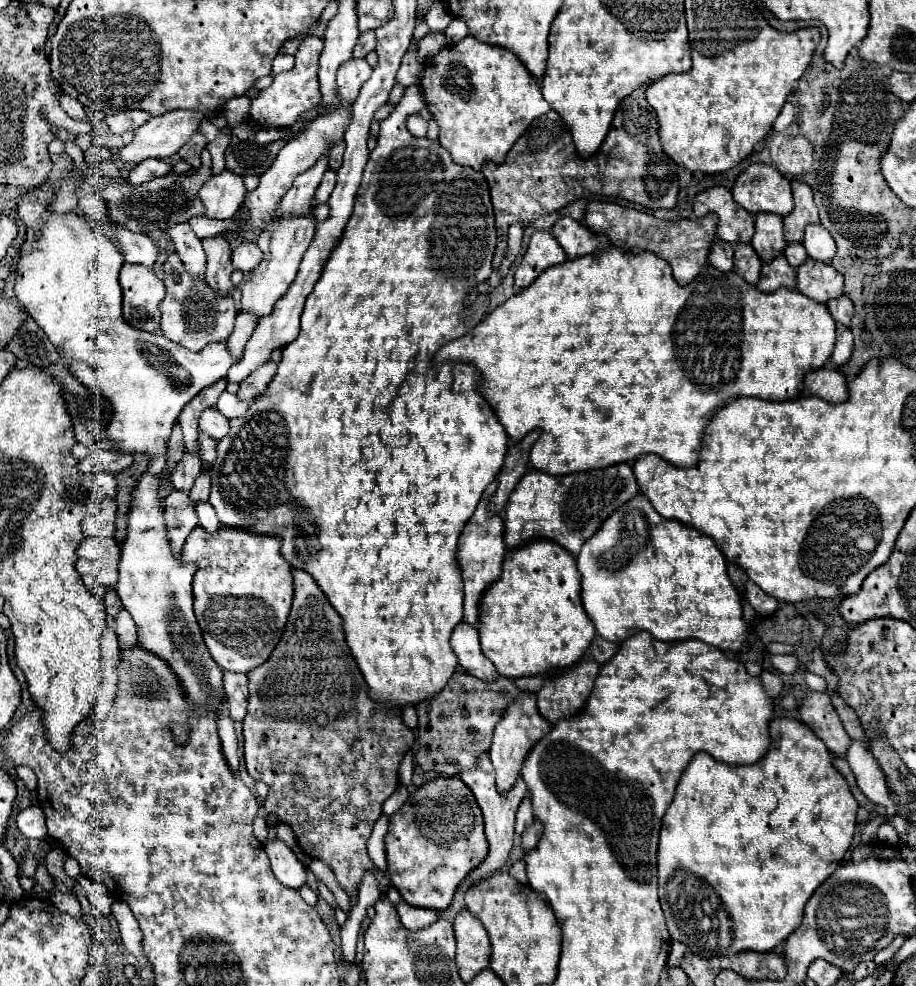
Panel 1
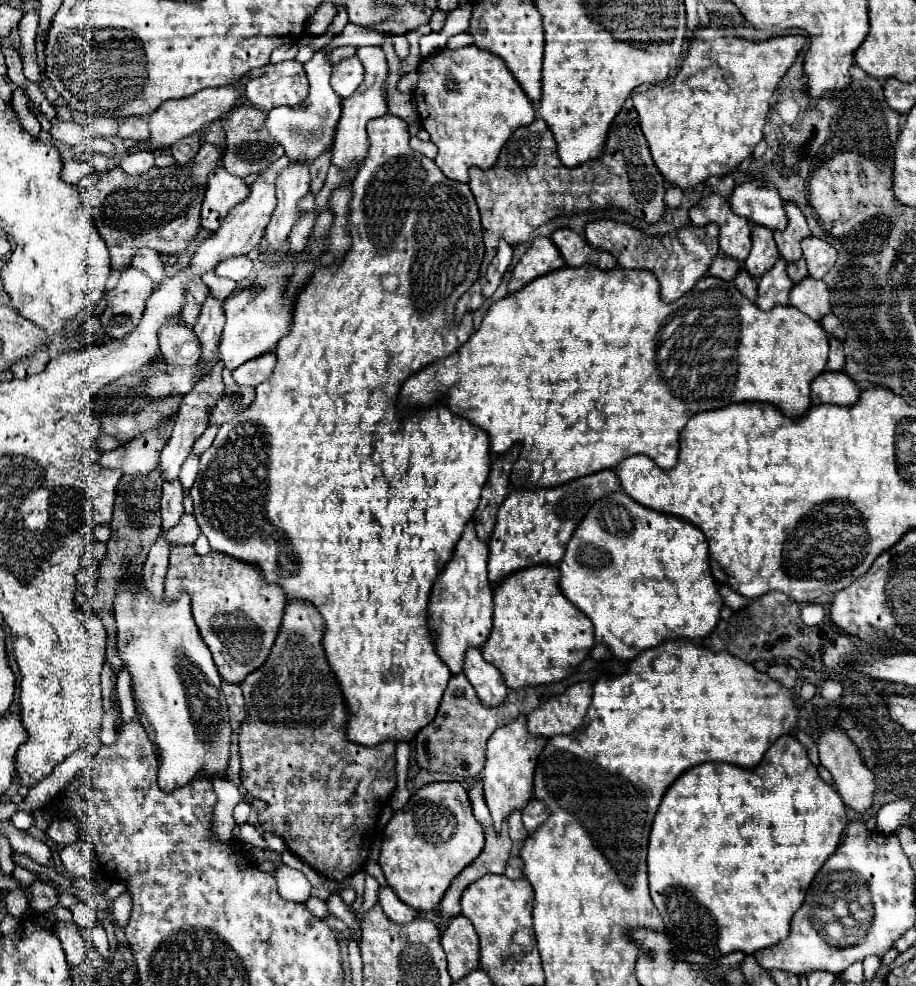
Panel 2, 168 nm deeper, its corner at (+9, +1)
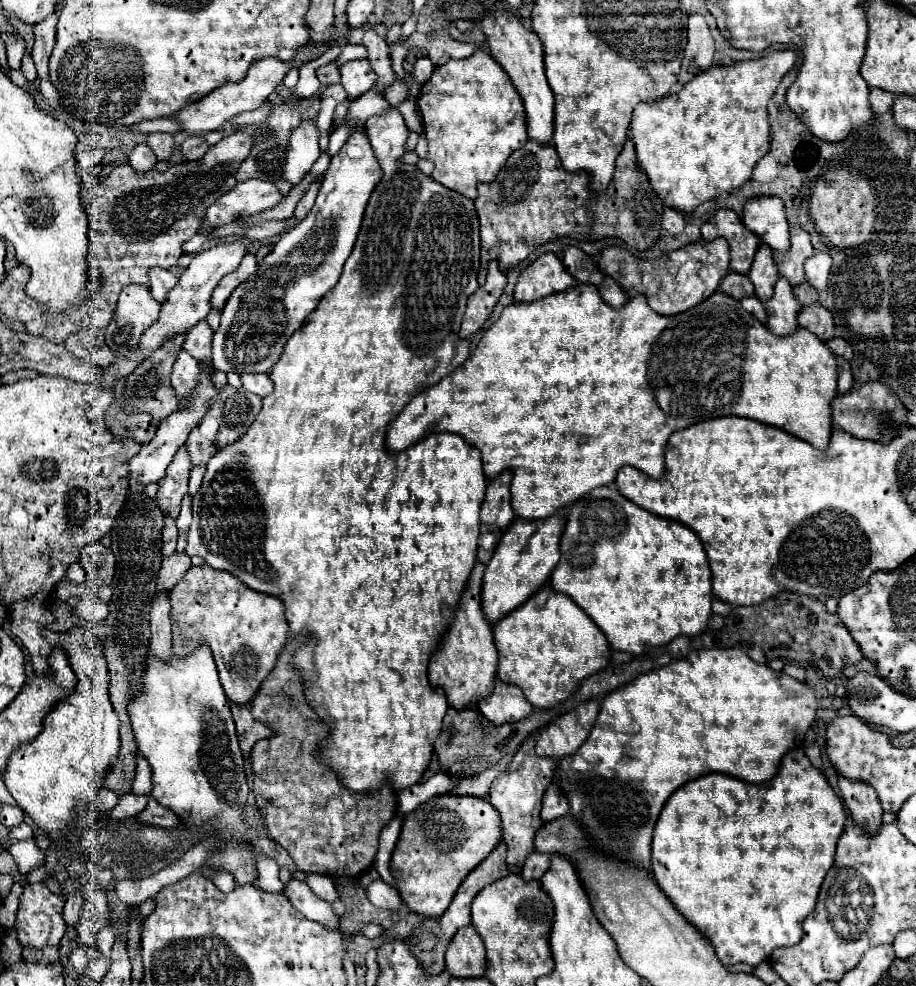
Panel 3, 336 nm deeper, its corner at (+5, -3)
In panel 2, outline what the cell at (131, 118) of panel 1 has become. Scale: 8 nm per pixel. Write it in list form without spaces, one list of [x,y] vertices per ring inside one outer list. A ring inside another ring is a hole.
[[[128,117],[128,119],[122,119],[118,121],[118,137],[122,139],[132,139],[132,141],[144,141],[148,139],[150,131],[148,131],[148,123],[140,117]]]

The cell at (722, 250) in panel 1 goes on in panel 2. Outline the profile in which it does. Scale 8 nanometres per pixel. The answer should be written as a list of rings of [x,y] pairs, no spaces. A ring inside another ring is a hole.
[[[720,253],[720,255],[716,255],[716,259],[712,261],[708,273],[714,275],[714,277],[720,277],[720,279],[732,279],[732,277],[738,273],[740,267],[742,267],[742,265],[740,265],[736,259]]]

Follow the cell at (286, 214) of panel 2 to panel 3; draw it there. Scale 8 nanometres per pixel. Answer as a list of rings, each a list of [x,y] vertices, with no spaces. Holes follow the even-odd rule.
[[[304,119],[300,121],[298,127],[292,129],[292,135],[288,139],[286,167],[284,167],[282,179],[290,181],[292,187],[298,185],[318,157],[320,157],[318,125],[312,119]]]

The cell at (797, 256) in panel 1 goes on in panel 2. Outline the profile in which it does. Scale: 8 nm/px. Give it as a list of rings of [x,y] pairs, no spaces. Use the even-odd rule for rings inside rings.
[[[800,259],[800,261],[794,261],[794,263],[788,263],[788,277],[794,281],[794,283],[798,283],[804,275],[806,275],[806,261],[804,259]]]

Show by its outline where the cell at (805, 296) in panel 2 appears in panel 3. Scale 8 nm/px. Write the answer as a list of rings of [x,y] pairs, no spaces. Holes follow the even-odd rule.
[[[810,305],[808,309],[802,309],[798,315],[798,325],[808,329],[810,333],[814,333],[820,341],[828,341],[832,339],[830,335],[834,333],[834,319],[832,313],[828,309],[824,309],[822,305]]]

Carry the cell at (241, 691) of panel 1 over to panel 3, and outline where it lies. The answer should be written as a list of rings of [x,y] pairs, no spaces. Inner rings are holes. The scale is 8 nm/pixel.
[[[230,705],[230,709],[232,709],[232,719],[234,719],[234,723],[236,723],[236,733],[238,733],[240,749],[242,749],[242,755],[246,757],[246,755],[250,755],[254,743],[256,743],[258,739],[268,737],[270,731],[268,731],[258,719],[252,717],[252,713],[250,713],[250,709],[248,709],[246,705],[244,705],[244,707],[240,707],[240,705]]]

